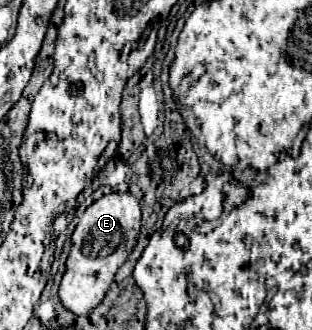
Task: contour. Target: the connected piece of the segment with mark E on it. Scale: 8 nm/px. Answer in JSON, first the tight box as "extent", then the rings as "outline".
{"extent":[61,192,141,314],"outline":[[[111,192],[95,200],[81,216],[75,232],[73,246],[67,258],[67,270],[61,280],[61,302],[73,314],[89,314],[107,294],[119,266],[131,254],[141,232],[141,204],[131,192]]]}

